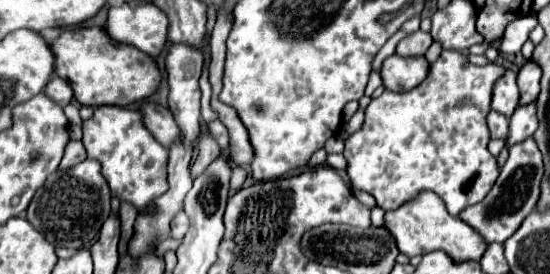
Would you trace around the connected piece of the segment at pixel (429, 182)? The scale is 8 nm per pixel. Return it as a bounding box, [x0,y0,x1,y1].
[344,51,506,215]

